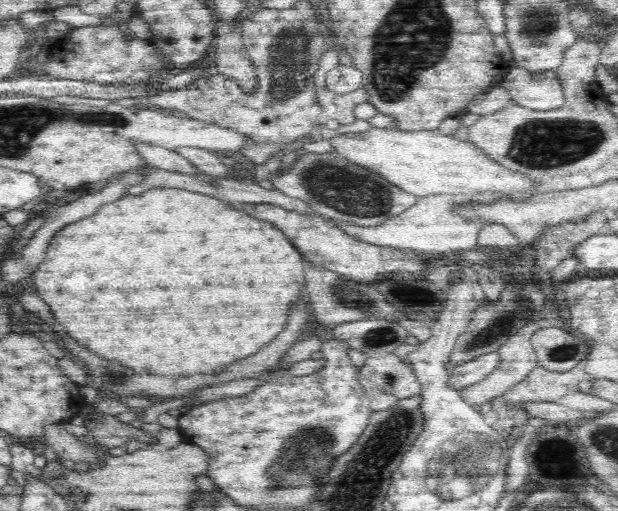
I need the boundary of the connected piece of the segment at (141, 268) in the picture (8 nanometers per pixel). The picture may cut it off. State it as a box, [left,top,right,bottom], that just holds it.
[30,187,305,379]

